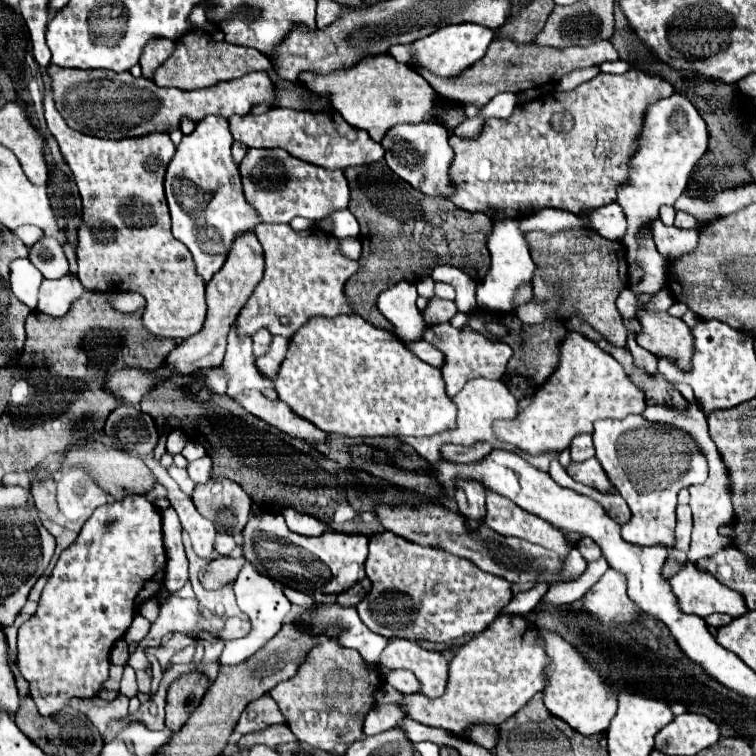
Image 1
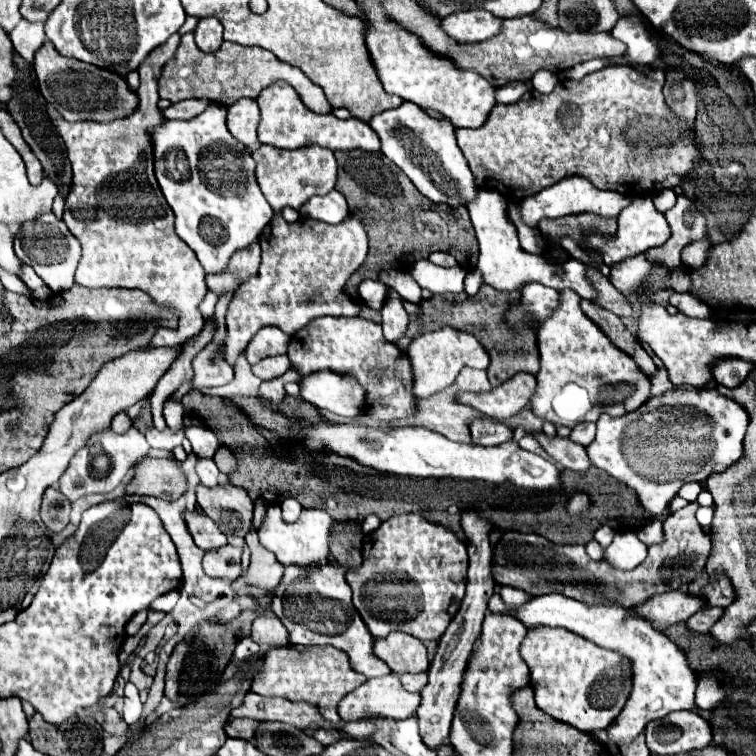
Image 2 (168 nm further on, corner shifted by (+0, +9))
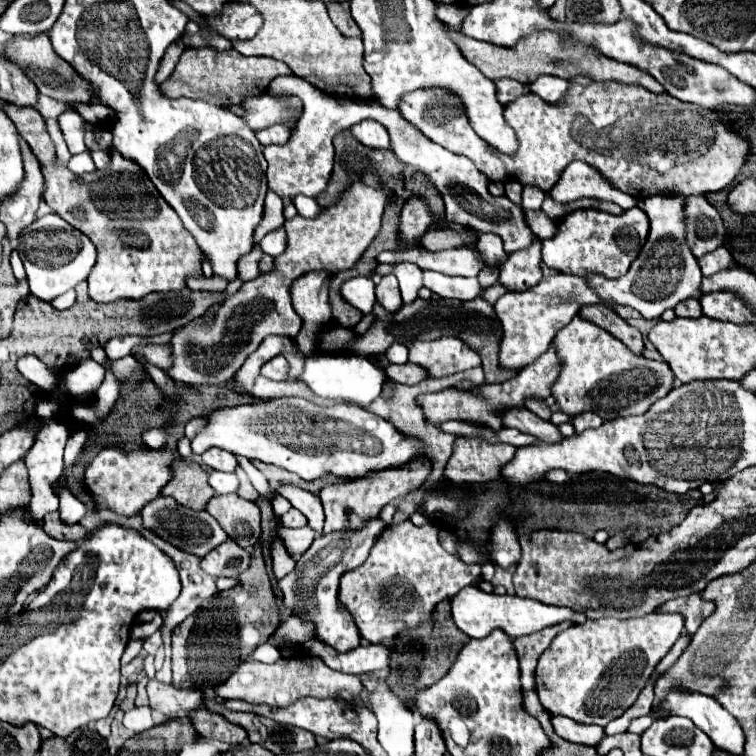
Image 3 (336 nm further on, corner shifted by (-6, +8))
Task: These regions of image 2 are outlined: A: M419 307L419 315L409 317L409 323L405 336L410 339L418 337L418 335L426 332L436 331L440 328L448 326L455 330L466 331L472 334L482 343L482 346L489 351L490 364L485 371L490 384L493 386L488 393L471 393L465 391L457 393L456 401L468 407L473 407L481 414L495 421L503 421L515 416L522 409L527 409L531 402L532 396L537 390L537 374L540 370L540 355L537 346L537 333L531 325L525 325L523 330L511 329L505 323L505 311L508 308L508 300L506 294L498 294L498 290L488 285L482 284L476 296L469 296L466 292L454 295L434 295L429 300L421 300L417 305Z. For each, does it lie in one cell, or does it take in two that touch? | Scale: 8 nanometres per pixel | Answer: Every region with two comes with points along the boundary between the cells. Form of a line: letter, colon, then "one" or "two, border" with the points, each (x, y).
A: two, border (536, 375), (527, 371), (519, 371), (500, 385), (493, 387)

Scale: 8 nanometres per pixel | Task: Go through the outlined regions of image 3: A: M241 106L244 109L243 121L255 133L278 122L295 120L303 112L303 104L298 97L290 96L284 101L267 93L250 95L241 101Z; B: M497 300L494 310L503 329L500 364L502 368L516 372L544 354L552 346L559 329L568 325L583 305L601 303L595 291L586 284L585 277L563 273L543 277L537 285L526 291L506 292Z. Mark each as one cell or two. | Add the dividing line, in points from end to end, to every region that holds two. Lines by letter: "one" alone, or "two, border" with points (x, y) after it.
A: one
B: one

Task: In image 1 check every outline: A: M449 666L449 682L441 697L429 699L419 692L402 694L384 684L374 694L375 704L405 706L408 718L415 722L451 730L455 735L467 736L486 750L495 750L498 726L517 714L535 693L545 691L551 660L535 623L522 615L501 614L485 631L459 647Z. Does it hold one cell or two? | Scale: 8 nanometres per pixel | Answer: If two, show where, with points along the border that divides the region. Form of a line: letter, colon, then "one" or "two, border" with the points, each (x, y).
A: two, border (497, 727), (480, 723), (474, 724), (468, 730), (467, 735)

